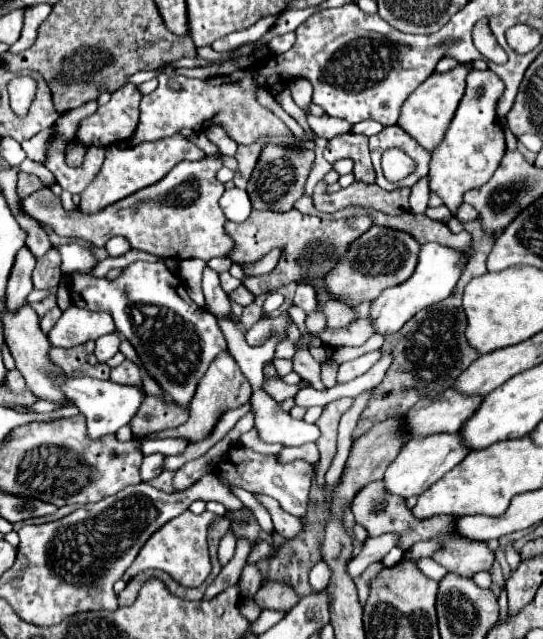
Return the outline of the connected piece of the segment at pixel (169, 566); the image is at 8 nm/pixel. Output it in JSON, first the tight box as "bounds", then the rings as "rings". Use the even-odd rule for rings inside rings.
{"bounds":[124,511,216,587],"rings":[[[184,511],[180,517],[174,517],[164,525],[164,529],[158,529],[150,539],[148,545],[138,553],[136,561],[130,565],[130,569],[124,573],[124,581],[130,581],[136,573],[146,569],[160,569],[166,571],[176,583],[184,587],[198,587],[206,581],[210,573],[210,561],[208,561],[208,525],[216,519],[214,513],[204,511],[200,515],[194,515],[192,511]]]}

